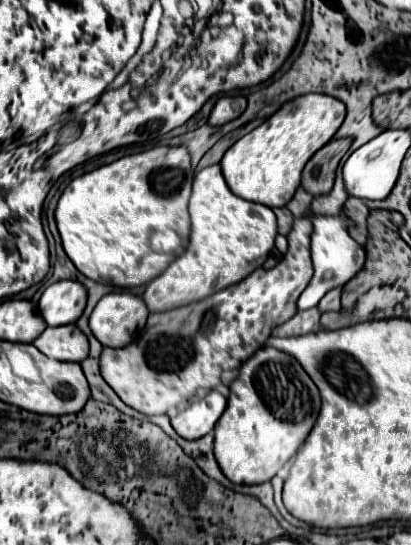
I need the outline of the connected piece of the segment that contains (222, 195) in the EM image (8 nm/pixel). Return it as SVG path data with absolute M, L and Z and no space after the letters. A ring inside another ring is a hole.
M218 164L208 166L200 170L194 178L192 196L190 196L190 244L184 250L182 256L178 256L158 278L154 278L146 292L144 302L150 312L166 312L168 308L178 308L184 304L192 304L196 300L202 300L226 286L232 286L240 280L244 280L250 272L254 272L258 266L264 264L270 250L274 248L276 238L276 216L272 208L256 202L248 202L236 194L230 192L226 186L226 180L222 176L222 170Z

